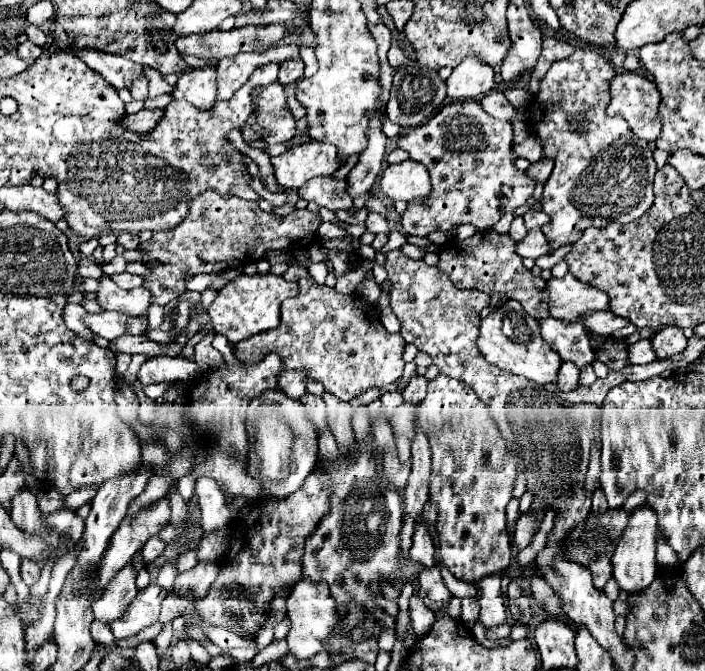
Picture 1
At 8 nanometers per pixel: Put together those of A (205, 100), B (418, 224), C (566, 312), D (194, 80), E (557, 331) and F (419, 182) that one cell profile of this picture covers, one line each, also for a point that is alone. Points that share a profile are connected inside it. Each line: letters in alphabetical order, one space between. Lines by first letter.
A D
B
C
E
F

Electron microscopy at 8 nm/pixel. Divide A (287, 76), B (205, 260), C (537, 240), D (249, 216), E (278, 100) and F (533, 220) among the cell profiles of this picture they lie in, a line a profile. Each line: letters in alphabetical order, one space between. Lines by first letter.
A
B D
C
E
F

